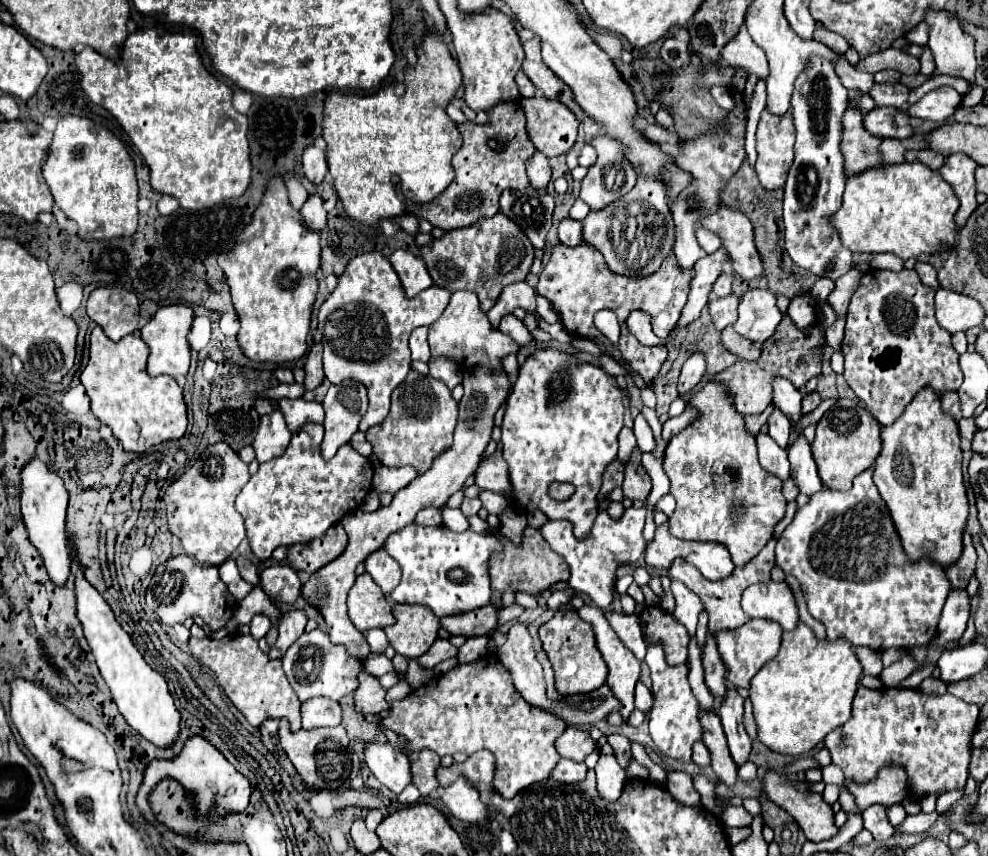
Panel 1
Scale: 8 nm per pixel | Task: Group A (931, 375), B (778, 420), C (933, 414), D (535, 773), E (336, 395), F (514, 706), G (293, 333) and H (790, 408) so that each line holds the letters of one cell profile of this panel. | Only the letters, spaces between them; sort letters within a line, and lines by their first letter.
A
B
C
D F
E
G
H

